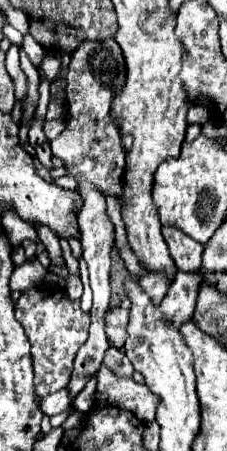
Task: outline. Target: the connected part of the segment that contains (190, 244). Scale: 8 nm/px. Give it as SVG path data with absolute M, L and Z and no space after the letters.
M168 224L162 226L162 236L168 244L170 256L178 270L182 272L198 272L202 264L202 244L196 240L190 240L184 232L178 232L178 228L170 228Z

